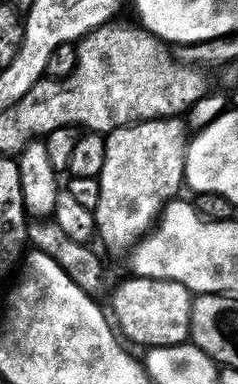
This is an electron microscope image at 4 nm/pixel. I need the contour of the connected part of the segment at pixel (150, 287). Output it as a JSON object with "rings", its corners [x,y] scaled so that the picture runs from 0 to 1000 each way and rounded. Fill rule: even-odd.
{"rings":[[[559,721],[538,729],[475,763],[466,826],[504,875],[529,891],[563,888],[576,898],[609,898],[613,911],[782,896],[798,885],[815,766],[769,747],[769,737],[731,732],[655,732],[630,721]]]}

